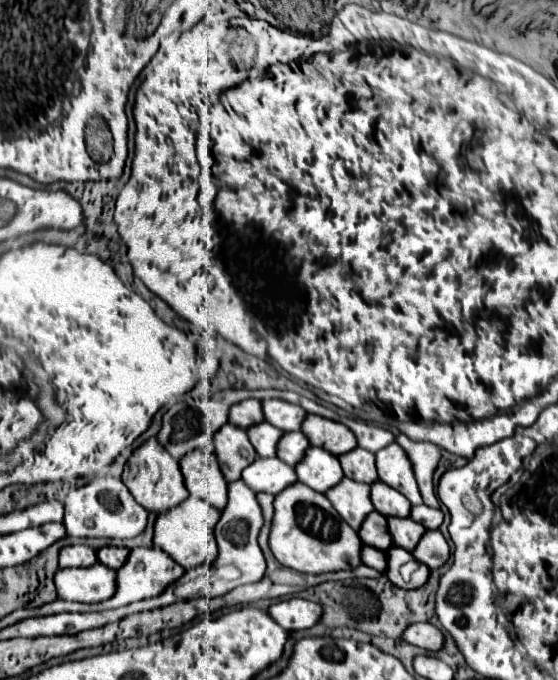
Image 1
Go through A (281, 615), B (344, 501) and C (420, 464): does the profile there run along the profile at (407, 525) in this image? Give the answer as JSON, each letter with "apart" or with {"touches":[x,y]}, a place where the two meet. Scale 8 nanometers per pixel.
{"A":"apart","B":"apart","C":"apart"}

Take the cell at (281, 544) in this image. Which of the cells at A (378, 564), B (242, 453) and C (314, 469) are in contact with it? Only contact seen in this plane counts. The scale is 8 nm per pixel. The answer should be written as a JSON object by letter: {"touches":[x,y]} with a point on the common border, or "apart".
{"A":{"touches":[361,556]},"B":"apart","C":{"touches":[310,487]}}

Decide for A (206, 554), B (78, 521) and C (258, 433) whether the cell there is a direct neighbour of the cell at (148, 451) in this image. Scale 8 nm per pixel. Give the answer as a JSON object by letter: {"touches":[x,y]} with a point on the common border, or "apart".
{"A":{"touches":[173,507]},"B":{"touches":[135,499]},"C":"apart"}

